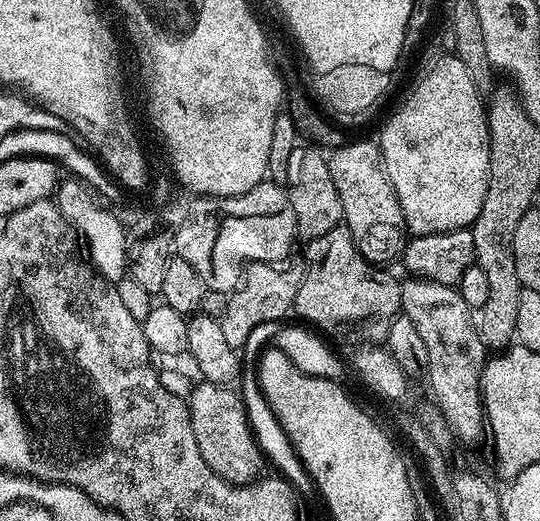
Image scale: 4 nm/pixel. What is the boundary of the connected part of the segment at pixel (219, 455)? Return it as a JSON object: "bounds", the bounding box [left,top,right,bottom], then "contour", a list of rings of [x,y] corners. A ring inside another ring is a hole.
{"bounds":[187,382,265,485],"contour":[[[196,382],[187,399],[187,408],[193,421],[193,437],[197,437],[197,449],[201,449],[201,457],[205,457],[205,465],[209,465],[213,473],[240,485],[256,482],[264,474],[265,456],[251,431],[246,405],[238,390],[221,383]]]}

